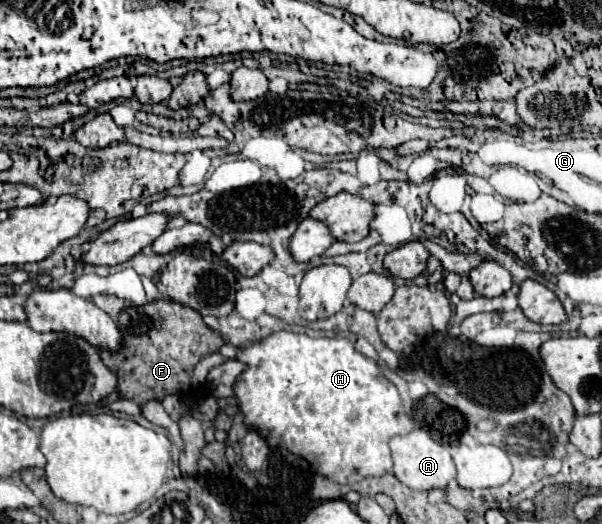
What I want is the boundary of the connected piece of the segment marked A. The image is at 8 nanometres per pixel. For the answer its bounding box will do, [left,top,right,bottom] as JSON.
[389,427,455,489]

